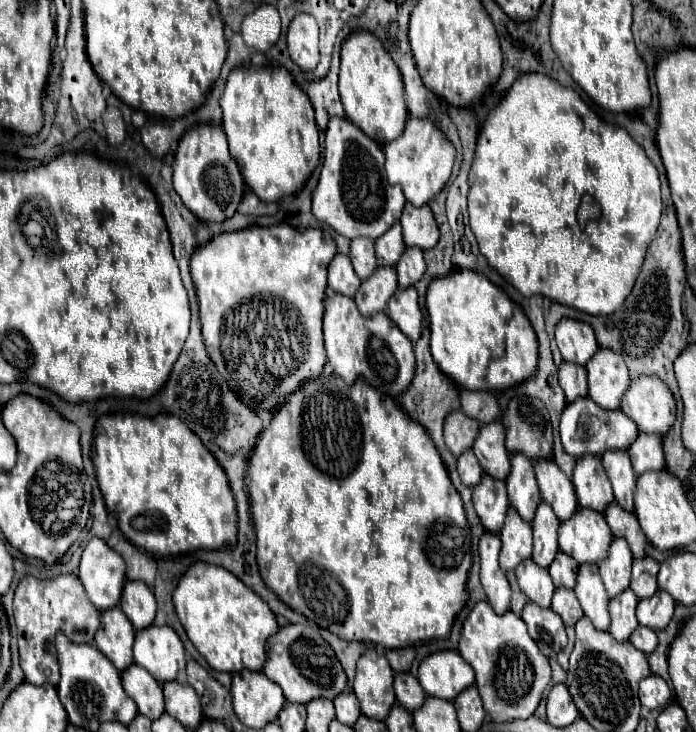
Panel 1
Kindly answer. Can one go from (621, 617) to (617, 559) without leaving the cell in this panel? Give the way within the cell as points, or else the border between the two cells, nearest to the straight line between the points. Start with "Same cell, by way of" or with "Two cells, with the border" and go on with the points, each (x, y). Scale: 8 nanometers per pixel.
Two cells, with the border (609, 599), (618, 597), (618, 594), (621, 594), (623, 591), (626, 591), (629, 587)

